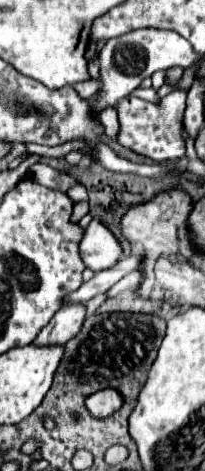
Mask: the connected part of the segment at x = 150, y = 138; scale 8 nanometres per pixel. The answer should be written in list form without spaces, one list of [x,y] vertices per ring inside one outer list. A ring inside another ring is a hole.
[[[174,91],[174,93],[166,95],[162,99],[162,103],[159,104],[143,104],[142,99],[134,96],[122,99],[116,107],[118,121],[120,121],[120,131],[116,135],[116,141],[124,149],[130,149],[138,155],[144,155],[144,157],[152,159],[154,163],[166,163],[166,161],[182,159],[186,153],[184,139],[180,135],[184,101],[186,101],[184,91]]]

